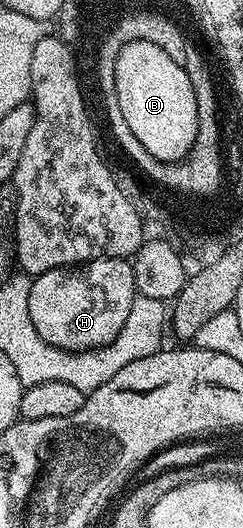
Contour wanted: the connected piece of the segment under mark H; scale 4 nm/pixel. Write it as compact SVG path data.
M95 258L94 261L78 266L51 270L35 275L28 287L28 315L46 344L63 350L96 350L108 346L122 332L126 316L130 316L130 304L136 299L136 281L132 262L127 258Z

